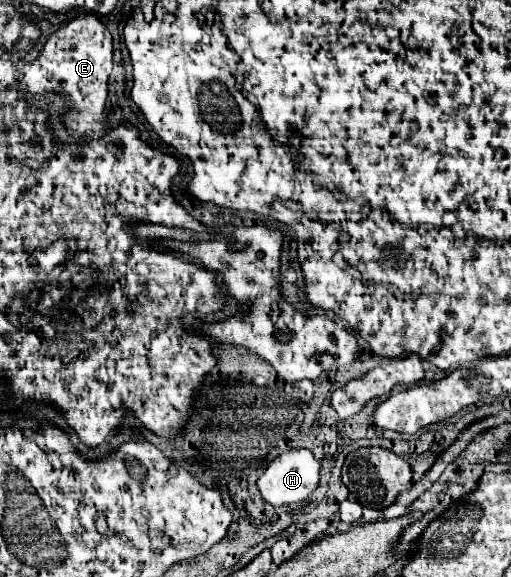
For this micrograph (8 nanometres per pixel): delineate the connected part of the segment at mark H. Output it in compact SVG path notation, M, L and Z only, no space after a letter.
M289 449L281 453L275 461L271 461L267 471L259 477L257 485L259 485L261 497L271 505L289 505L289 503L305 501L317 489L319 469L321 469L321 463L319 459L313 457L309 449Z

